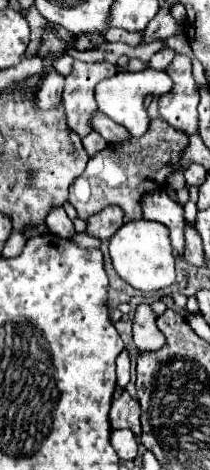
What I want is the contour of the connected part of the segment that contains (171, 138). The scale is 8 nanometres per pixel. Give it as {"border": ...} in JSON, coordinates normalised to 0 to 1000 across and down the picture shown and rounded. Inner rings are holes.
{"border":[[[781,253],[714,257],[695,287],[619,291],[600,304],[533,304],[467,330],[424,338],[410,357],[333,398],[324,432],[371,449],[381,466],[419,466],[514,436],[571,436],[600,466],[667,466],[667,423],[724,402],[771,402],[790,377],[857,360],[857,326],[886,313],[895,291],[829,279]]]}

